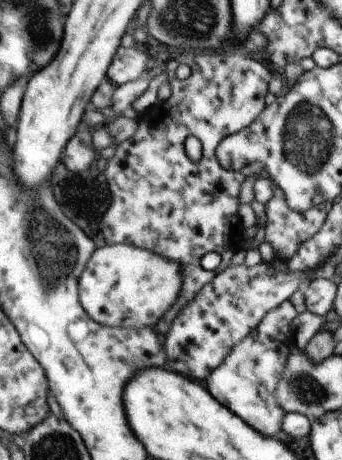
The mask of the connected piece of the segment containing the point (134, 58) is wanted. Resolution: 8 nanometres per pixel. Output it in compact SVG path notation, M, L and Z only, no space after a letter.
M118 48L118 56L114 58L114 64L110 66L108 78L112 80L112 84L116 84L116 88L128 82L136 82L142 76L146 76L148 64L152 62L148 60L144 52L138 52L132 48Z

